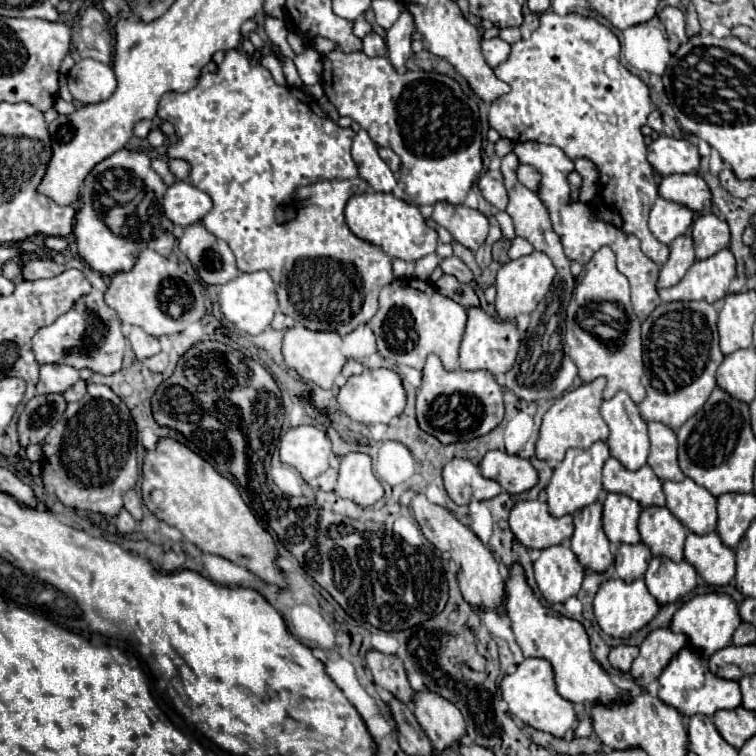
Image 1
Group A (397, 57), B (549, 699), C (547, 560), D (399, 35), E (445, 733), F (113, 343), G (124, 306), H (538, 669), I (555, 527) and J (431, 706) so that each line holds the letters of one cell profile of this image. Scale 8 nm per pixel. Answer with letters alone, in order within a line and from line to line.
A D
B H
C
E J
F
G
I

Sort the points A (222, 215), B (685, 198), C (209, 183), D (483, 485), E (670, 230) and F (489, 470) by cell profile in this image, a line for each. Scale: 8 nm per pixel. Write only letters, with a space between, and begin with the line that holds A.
A C
B
D
E
F

